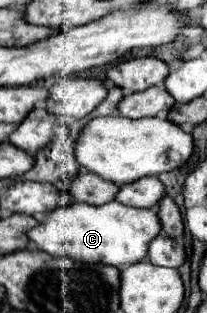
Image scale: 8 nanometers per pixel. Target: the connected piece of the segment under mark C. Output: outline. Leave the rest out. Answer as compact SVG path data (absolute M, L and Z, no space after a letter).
M116 200L90 206L90 204L70 204L46 214L36 228L28 232L30 242L52 256L70 256L72 260L88 260L94 264L110 266L130 266L148 260L148 244L160 234L160 218L154 208L140 210L124 206Z

